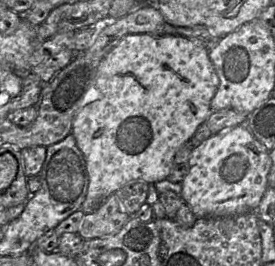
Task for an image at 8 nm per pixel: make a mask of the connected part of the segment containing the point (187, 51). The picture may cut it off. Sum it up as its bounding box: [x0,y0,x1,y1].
[71,33,219,214]

